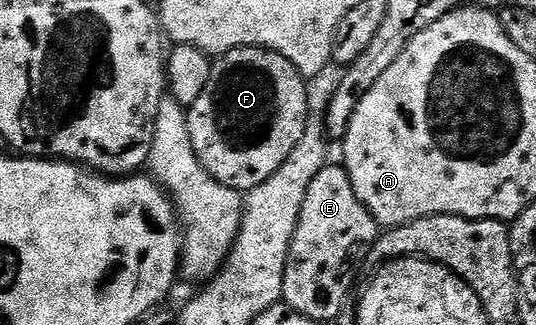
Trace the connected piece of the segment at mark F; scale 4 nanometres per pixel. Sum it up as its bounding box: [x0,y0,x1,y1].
[187,46,307,192]

